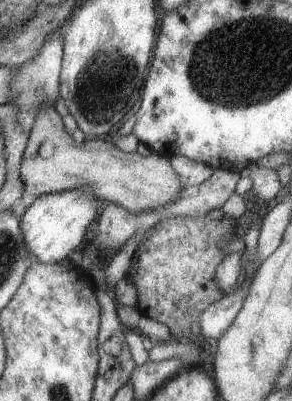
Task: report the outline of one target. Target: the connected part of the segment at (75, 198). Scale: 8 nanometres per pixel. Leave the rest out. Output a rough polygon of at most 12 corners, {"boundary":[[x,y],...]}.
{"boundary":[[92,190],[39,196],[20,219],[38,264],[63,262],[102,203]]}

